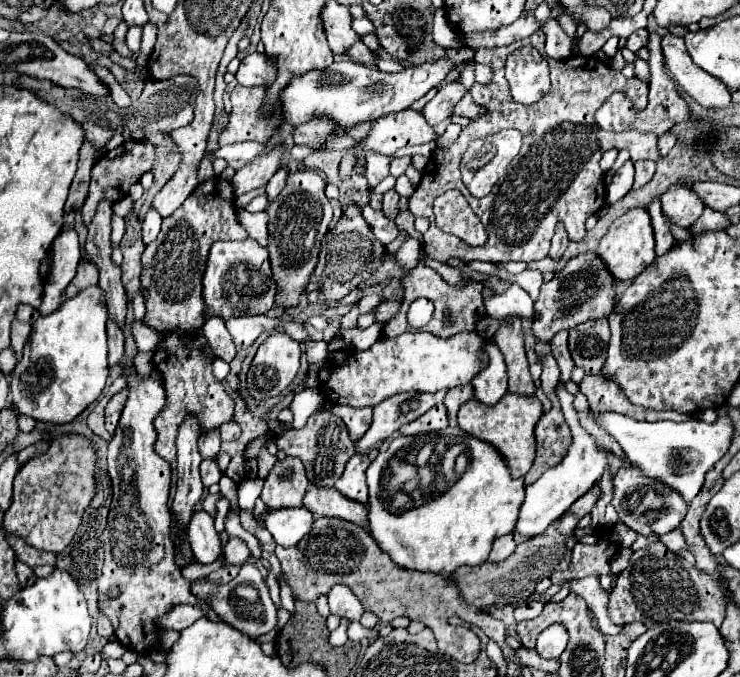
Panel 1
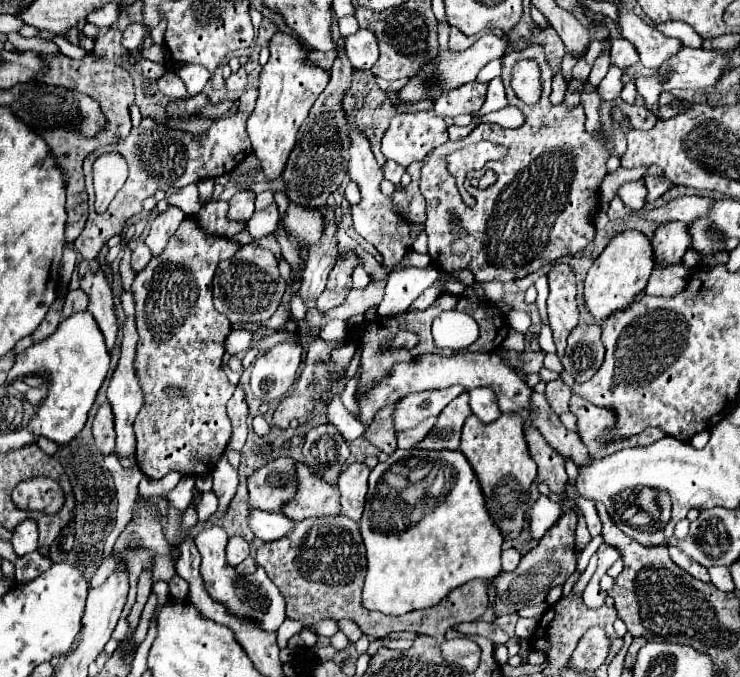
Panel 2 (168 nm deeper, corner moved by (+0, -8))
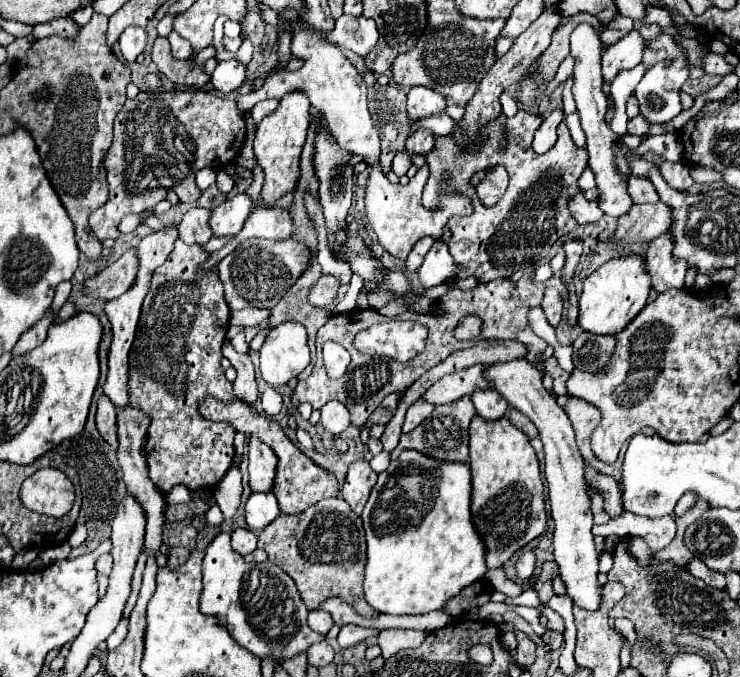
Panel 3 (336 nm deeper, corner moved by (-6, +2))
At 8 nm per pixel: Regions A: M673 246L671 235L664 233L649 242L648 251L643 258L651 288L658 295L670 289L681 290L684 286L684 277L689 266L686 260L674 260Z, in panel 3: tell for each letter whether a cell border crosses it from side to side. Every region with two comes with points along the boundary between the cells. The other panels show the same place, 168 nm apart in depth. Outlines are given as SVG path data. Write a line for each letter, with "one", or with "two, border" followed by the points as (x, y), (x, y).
A: one

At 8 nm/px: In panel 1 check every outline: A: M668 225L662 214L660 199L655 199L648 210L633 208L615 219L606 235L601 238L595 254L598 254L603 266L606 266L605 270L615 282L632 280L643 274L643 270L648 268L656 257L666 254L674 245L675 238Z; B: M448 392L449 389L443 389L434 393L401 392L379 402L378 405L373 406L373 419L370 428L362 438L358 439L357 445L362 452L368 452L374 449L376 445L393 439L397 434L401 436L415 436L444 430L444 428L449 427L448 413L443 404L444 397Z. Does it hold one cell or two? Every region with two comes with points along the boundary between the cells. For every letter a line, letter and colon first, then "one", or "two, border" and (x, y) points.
A: two, border (647, 210), (653, 231), (654, 253), (657, 256)
B: two, border (442, 403), (438, 402), (413, 422), (403, 425), (397, 431), (398, 433)

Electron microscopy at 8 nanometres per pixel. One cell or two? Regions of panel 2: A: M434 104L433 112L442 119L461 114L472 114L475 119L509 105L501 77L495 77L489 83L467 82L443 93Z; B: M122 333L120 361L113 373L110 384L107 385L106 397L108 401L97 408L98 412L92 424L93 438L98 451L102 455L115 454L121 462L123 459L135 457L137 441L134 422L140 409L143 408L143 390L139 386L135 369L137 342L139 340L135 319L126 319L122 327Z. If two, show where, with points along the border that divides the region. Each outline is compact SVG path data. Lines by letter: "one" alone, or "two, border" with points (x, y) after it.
A: two, border (487, 83), (485, 97), (473, 115)
B: two, border (108, 401), (113, 413), (116, 435), (114, 453)

